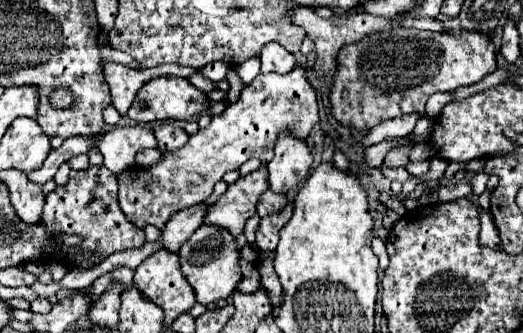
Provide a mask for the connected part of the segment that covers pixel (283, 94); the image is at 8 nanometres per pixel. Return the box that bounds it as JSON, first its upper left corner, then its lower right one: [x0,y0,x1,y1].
[119,65,319,229]

